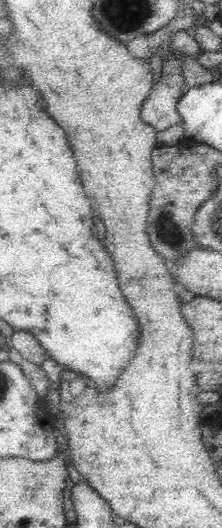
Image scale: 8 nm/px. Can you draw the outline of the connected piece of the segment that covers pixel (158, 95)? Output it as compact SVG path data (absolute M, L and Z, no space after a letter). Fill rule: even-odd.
M175 57L164 60L162 78L153 86L149 96L144 100L140 112L141 121L155 128L157 132L180 123L176 104L184 93L181 64L181 59L175 59Z

